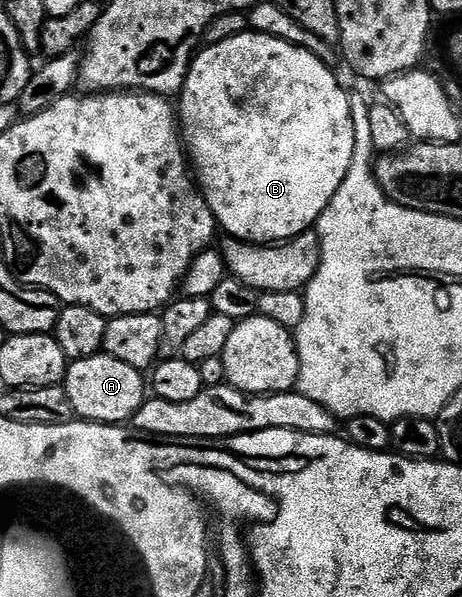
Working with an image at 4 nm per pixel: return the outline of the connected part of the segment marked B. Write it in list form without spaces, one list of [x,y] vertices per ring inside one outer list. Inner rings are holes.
[[[251,29],[230,37],[226,41],[209,43],[193,58],[188,67],[184,89],[178,96],[178,102],[180,102],[180,107],[178,103],[178,123],[182,128],[182,139],[186,144],[186,151],[190,156],[198,186],[204,193],[204,200],[210,205],[219,230],[225,236],[243,239],[246,243],[265,245],[286,243],[290,239],[298,238],[303,231],[313,230],[322,217],[326,205],[330,205],[330,197],[338,193],[350,169],[350,161],[354,157],[358,122],[352,116],[352,99],[344,92],[343,85],[336,80],[332,70],[333,68],[321,61],[313,51],[307,51],[305,47],[299,47],[290,41],[282,41],[278,37],[261,35],[260,32]]]

